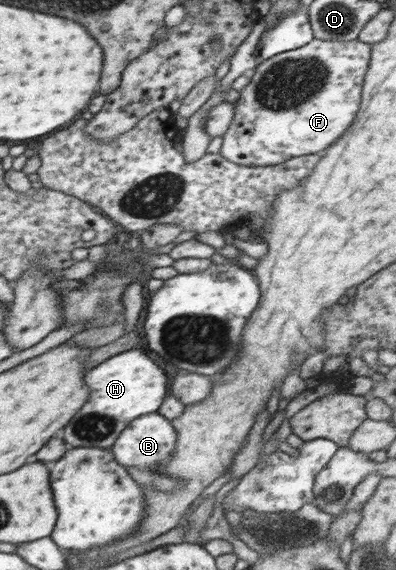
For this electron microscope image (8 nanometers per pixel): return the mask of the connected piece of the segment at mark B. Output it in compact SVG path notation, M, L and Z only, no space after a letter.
M151 413L135 418L134 422L129 423L109 450L113 452L118 464L124 468L136 467L136 469L153 471L172 457L175 450L175 439L177 439L177 432L170 421L158 413Z

